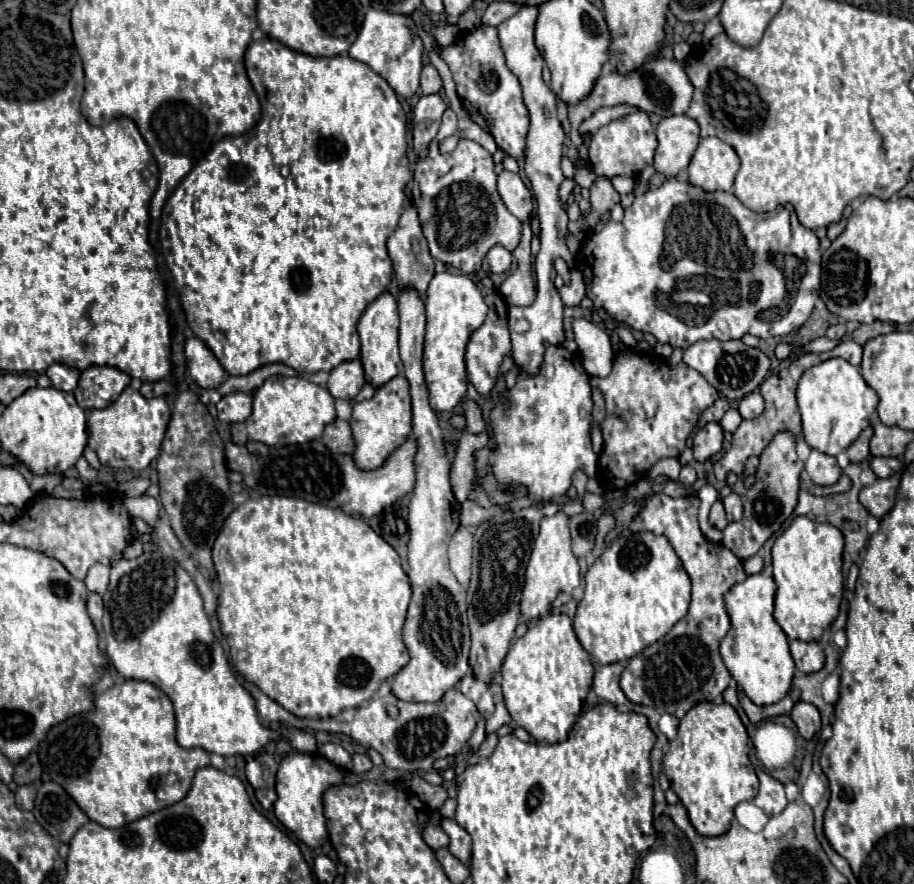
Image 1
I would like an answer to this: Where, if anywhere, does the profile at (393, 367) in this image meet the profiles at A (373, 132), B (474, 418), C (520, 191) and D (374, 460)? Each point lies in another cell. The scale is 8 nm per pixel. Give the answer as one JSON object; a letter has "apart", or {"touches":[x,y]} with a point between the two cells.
{"A":{"touches":[359,318]},"B":"apart","C":"apart","D":{"touches":[388,381]}}

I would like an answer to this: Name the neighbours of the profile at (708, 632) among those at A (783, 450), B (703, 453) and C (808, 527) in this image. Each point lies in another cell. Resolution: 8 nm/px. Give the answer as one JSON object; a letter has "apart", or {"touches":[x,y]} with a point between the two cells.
{"A":{"touches":[731,551]},"B":"apart","C":"apart"}

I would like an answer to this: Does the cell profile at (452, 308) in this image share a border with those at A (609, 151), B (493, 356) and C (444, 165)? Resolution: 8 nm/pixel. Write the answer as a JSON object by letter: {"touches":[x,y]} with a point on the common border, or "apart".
{"A":"apart","B":{"touches":[471,334]},"C":{"touches":[465,273]}}

